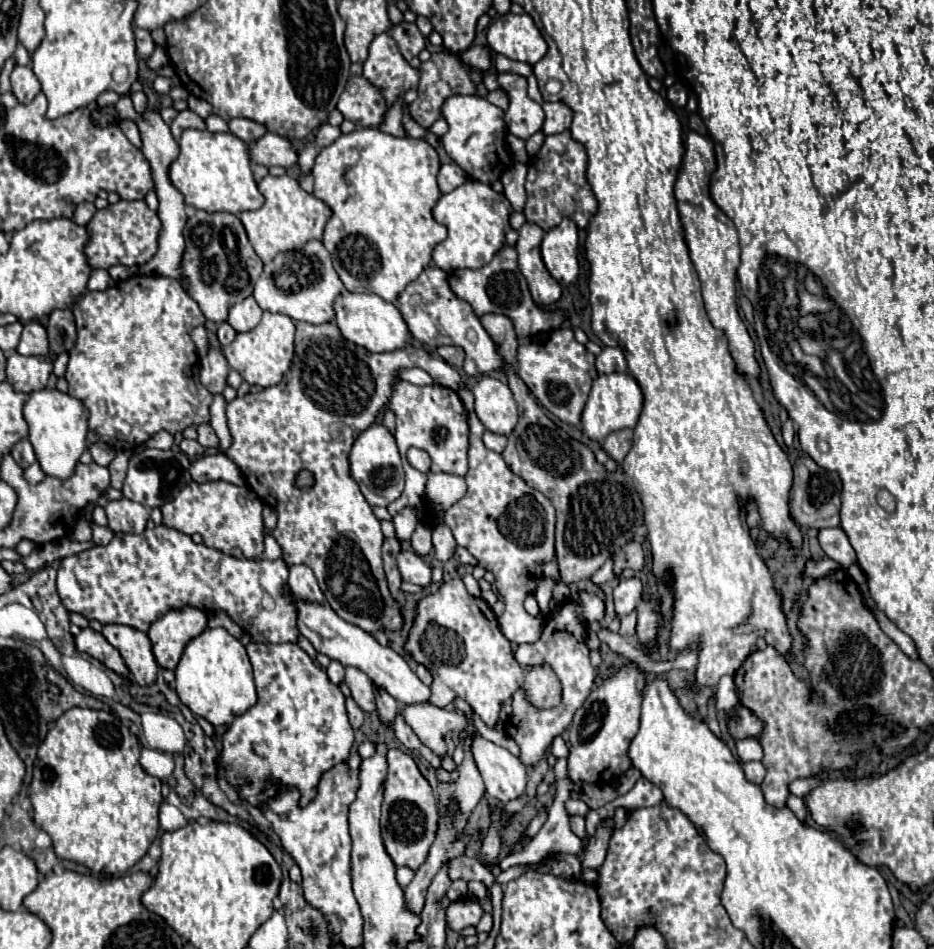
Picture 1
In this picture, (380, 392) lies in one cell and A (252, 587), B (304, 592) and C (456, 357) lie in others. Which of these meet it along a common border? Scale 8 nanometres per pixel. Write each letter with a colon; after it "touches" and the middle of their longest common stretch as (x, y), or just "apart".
A: touches (284, 562)
B: touches (315, 577)
C: touches (449, 364)

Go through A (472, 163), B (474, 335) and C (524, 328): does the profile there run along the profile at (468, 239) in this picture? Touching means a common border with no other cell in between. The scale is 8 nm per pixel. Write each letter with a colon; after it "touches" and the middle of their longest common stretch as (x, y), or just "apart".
A: touches (479, 181)
B: touches (439, 268)
C: touches (482, 265)

